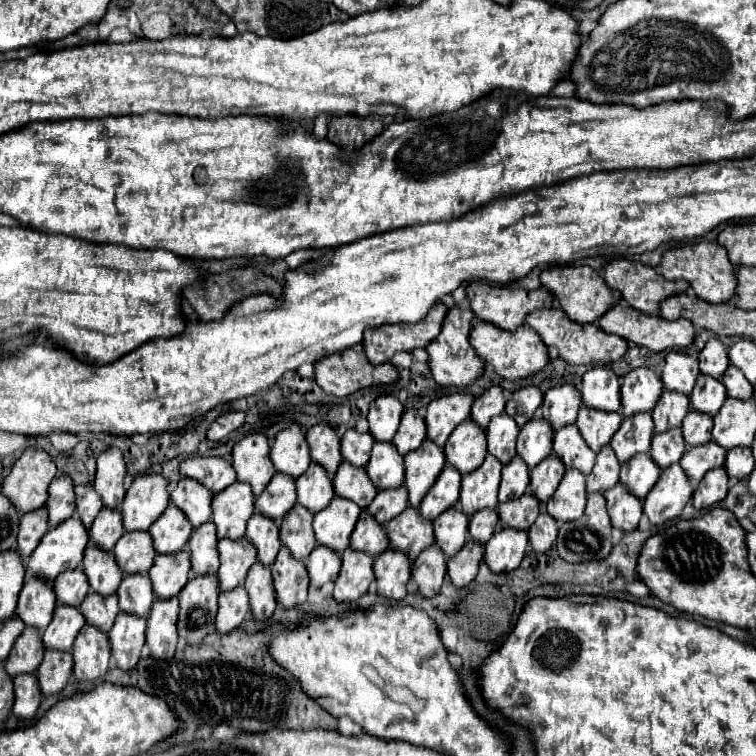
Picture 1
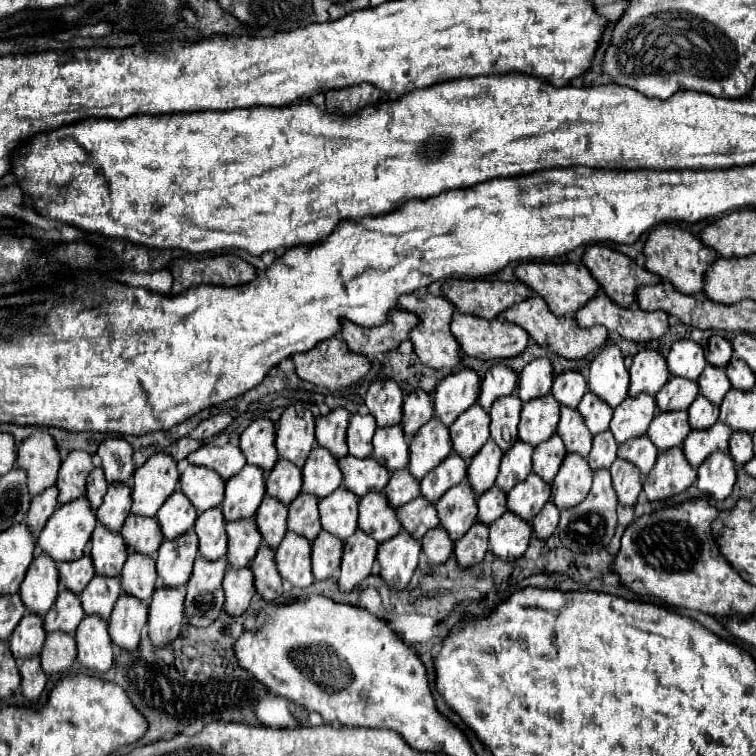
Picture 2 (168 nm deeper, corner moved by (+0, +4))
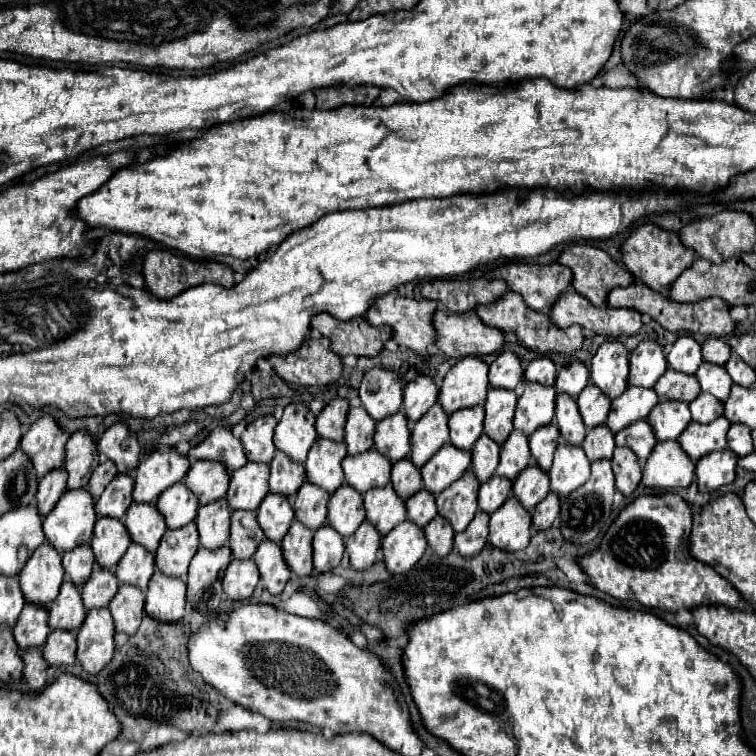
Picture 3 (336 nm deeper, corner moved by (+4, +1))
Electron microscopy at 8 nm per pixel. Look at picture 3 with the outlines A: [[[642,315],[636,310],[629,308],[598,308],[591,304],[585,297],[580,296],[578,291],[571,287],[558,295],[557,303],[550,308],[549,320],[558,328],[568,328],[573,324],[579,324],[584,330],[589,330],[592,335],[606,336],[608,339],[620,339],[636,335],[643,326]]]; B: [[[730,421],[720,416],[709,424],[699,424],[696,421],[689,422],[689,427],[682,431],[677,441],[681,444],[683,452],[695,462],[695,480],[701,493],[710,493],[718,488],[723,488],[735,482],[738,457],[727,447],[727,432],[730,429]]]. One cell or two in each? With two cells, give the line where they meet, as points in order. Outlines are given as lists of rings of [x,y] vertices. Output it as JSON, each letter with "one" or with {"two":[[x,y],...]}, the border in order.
{"A":"one","B":{"two":[[727,447],[721,450],[710,451],[695,463]]}}

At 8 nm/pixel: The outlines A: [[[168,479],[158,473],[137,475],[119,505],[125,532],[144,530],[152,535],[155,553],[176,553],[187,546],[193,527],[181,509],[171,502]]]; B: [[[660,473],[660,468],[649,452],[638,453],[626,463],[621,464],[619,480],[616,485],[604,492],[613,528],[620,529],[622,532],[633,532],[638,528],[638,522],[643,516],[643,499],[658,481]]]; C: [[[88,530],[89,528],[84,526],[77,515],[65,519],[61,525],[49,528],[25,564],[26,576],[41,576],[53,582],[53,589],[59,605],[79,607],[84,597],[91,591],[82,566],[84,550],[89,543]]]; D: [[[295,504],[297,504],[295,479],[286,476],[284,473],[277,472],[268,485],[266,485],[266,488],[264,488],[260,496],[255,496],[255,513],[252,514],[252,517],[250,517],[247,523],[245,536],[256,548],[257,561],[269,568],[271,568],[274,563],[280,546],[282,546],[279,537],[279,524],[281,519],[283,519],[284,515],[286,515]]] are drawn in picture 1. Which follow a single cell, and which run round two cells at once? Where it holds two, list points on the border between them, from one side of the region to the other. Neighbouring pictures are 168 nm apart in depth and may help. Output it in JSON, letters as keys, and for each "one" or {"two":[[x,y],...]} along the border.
{"A":{"two":[[170,501],[165,510],[147,530]]},"B":{"two":[[619,480],[630,490],[642,500]]},"C":{"two":[[81,565],[61,572],[52,581]]},"D":{"two":[[255,512],[257,511],[269,516],[279,523]]}}

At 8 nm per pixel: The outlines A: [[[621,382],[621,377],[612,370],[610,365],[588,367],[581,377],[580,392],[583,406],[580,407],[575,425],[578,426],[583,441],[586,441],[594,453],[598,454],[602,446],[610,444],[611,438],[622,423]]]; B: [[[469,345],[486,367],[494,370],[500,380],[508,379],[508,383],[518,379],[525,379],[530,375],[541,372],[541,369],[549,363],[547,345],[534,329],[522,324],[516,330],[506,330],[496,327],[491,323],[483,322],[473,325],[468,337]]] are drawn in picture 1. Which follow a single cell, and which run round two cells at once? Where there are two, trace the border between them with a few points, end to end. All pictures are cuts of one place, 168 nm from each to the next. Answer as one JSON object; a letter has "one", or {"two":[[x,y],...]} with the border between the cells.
{"A":{"two":[[583,405],[586,404],[602,410],[619,411]]},"B":"one"}

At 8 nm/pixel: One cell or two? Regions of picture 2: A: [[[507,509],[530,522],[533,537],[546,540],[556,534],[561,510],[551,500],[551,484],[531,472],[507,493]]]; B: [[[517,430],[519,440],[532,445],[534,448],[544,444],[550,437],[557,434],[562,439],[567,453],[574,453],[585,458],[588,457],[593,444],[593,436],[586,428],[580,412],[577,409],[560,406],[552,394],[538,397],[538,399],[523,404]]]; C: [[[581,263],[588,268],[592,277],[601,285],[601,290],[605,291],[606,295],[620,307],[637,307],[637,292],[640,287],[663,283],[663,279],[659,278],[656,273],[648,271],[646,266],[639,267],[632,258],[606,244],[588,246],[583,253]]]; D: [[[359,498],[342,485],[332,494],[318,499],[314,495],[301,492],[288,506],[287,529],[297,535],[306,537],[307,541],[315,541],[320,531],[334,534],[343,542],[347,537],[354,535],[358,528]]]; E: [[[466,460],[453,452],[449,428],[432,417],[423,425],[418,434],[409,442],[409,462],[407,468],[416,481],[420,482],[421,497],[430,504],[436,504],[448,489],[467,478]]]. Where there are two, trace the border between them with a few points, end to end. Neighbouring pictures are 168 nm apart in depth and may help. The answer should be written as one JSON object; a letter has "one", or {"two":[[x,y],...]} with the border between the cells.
{"A":{"two":[[550,500],[531,519],[531,522]]},"B":{"two":[[561,406],[555,430],[556,433]]},"C":"one","D":{"two":[[321,500],[318,503],[318,517],[323,530]]},"E":{"two":[[452,452],[432,468],[421,481]]}}

